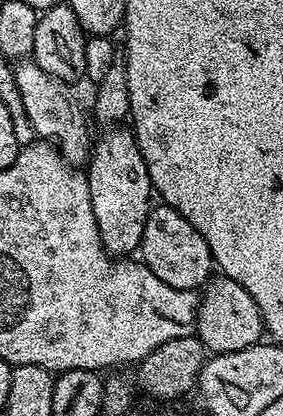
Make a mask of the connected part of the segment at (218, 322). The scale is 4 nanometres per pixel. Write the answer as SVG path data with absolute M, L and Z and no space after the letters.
M218 274L207 280L201 289L196 335L210 354L244 350L263 339L262 315L244 286L232 282L232 278Z

